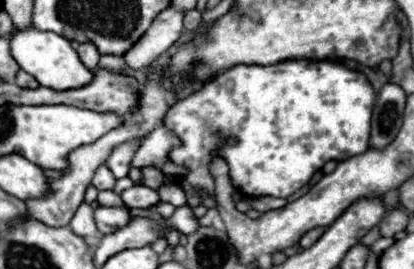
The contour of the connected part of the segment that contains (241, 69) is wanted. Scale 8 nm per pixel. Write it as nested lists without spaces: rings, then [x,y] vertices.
[[[288,60],[272,66],[246,66],[238,64],[214,80],[206,82],[200,90],[188,98],[176,102],[164,126],[180,138],[180,146],[172,148],[168,158],[184,166],[188,174],[180,176],[180,188],[186,192],[188,206],[200,206],[204,202],[202,192],[214,194],[214,176],[210,174],[210,162],[214,154],[228,162],[230,182],[244,196],[278,196],[288,198],[304,184],[310,182],[314,172],[322,170],[328,160],[348,160],[368,150],[370,118],[372,118],[374,90],[364,74],[346,68],[336,62],[308,62]]]

